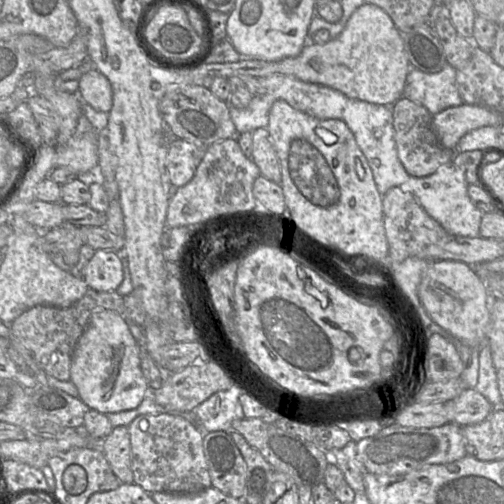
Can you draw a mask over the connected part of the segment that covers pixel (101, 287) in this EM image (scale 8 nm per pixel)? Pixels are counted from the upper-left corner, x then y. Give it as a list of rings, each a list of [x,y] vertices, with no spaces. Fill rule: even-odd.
[[[95,250],[83,269],[83,279],[95,291],[115,291],[123,281],[123,254],[117,251]]]

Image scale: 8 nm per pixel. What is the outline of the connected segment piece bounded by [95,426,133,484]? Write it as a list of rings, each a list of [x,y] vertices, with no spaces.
[[[125,426],[113,427],[112,431],[107,437],[105,437],[101,442],[95,443],[99,444],[99,447],[109,462],[113,473],[116,475],[119,481],[124,484],[132,484],[133,473],[131,470],[131,445],[128,428]]]

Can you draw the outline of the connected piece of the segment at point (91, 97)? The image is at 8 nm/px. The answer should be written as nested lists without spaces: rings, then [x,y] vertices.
[[[98,70],[82,75],[78,91],[84,102],[99,112],[109,113],[113,105],[113,93],[109,80]]]

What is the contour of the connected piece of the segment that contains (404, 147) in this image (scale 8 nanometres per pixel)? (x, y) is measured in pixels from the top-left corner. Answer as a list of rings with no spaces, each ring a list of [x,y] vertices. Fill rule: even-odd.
[[[401,97],[392,105],[392,113],[398,158],[409,175],[426,177],[433,174],[441,165],[452,162],[456,148],[448,149],[440,144],[431,127],[432,115],[424,106],[407,97]]]

